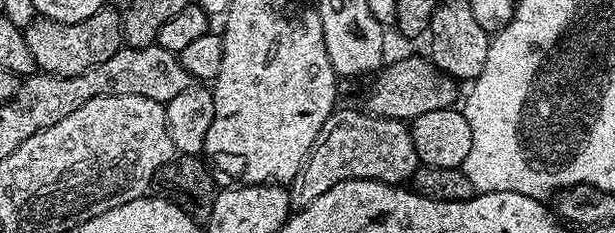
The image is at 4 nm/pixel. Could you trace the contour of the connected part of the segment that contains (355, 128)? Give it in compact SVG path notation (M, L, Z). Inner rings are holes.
M361 108L341 109L334 109L332 116L323 124L321 135L317 137L313 150L301 165L300 172L288 183L289 205L294 211L307 208L311 200L319 200L323 192L331 192L335 184L343 184L347 180L375 180L385 182L389 186L399 186L408 183L417 170L419 163L415 144L411 140L409 126L406 123L399 122L395 118L377 118L373 114L365 113Z

